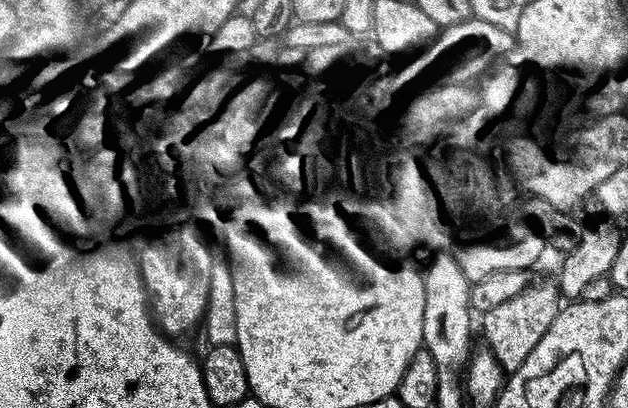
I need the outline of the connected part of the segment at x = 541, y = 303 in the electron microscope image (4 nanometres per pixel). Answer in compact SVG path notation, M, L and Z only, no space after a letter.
M548 282L529 284L518 296L490 308L482 315L484 338L488 341L487 349L494 355L501 371L511 372L522 368L526 356L534 352L538 340L550 328L550 324L562 309L562 295L555 285Z

